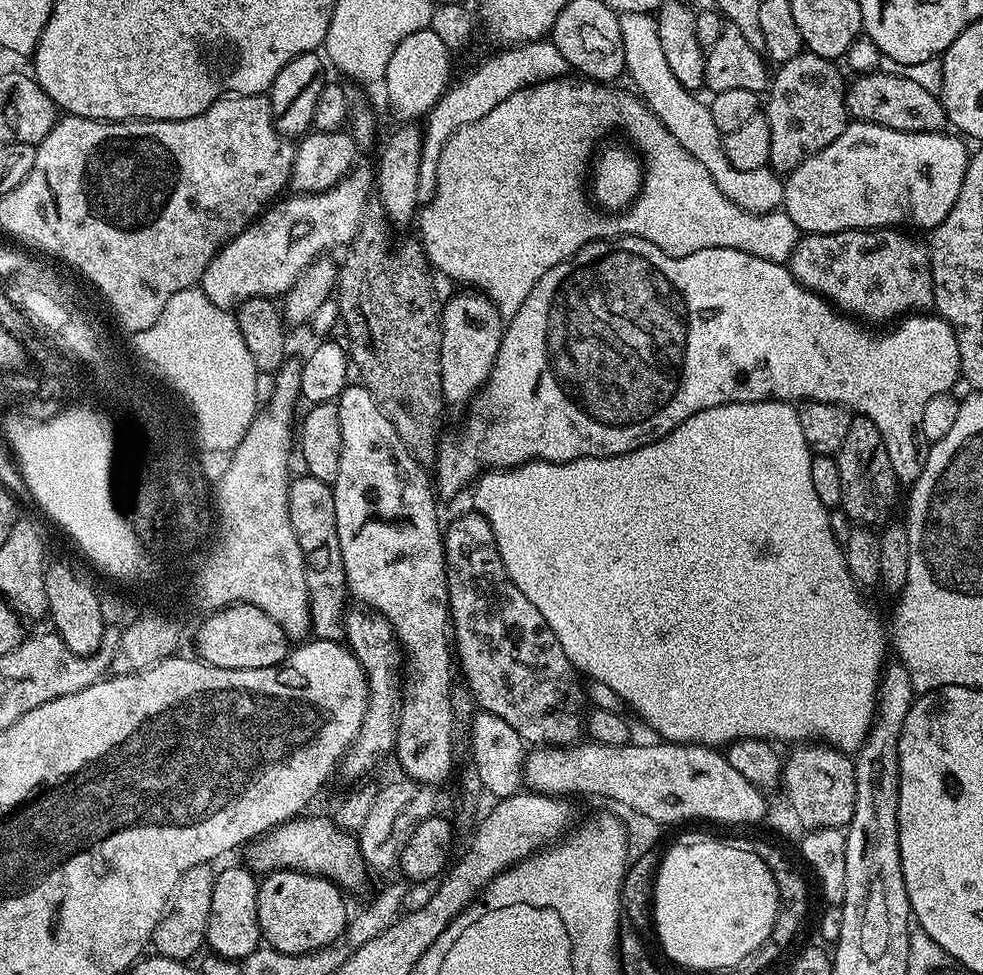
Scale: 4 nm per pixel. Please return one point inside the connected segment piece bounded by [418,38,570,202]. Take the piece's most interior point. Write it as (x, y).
(515, 67)

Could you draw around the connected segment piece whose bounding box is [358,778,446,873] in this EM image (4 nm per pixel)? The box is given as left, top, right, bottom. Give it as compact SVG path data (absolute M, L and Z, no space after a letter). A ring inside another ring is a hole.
M407 778L399 779L382 787L377 793L373 793L369 817L366 818L365 824L358 831L360 853L364 863L373 873L395 869L400 863L400 851L409 833L421 821L445 811L446 796L440 792L441 789Z

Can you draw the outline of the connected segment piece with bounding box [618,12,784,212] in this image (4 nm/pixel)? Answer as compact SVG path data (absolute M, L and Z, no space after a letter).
M621 12L619 17L618 30L622 30L626 76L627 79L632 79L633 86L631 85L631 87L635 89L640 99L662 122L662 126L666 126L666 130L670 130L670 134L674 134L674 138L678 138L682 147L690 150L690 154L694 154L694 158L698 158L698 162L702 162L702 166L706 166L706 170L710 170L710 178L714 178L718 190L722 190L722 194L727 200L742 206L742 210L747 212L777 211L784 202L784 180L781 173L772 171L771 167L758 170L738 170L734 166L730 166L722 147L722 133L718 130L718 126L714 126L714 118L710 118L707 103L703 99L700 101L701 97L697 93L686 90L686 86L682 86L682 82L678 82L678 78L674 78L670 65L666 63L666 54L662 50L662 38L658 38L658 22L655 15L651 12Z

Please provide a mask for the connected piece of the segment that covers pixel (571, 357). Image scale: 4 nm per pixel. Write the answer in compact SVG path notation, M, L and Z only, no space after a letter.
M637 236L601 238L592 241L584 248L579 248L569 260L564 260L558 266L546 270L546 274L542 274L542 278L538 278L538 282L530 290L526 302L522 302L518 314L514 314L507 321L492 373L488 375L483 388L467 405L468 417L464 420L464 428L450 433L449 436L439 437L434 461L434 488L441 497L456 496L464 487L467 489L481 475L482 470L516 468L519 464L529 464L531 460L549 460L551 464L565 464L571 460L581 460L591 456L621 456L670 434L670 430L686 422L686 418L702 410L710 410L723 404L741 404L759 400L785 402L817 400L827 404L838 404L866 417L870 422L874 422L874 426L878 426L878 434L882 434L882 442L886 446L886 454L890 454L890 466L894 466L896 479L901 485L908 486L919 476L921 479L925 475L928 463L929 453L923 448L926 441L920 434L926 402L930 402L930 398L943 392L951 393L956 380L958 384L960 379L958 338L951 326L938 314L909 314L897 319L883 330L873 330L859 319L834 310L833 305L824 297L797 282L792 277L791 270L784 264L775 264L766 258L758 258L742 250L727 248L698 250L698 254L671 256L658 250L658 246Z

